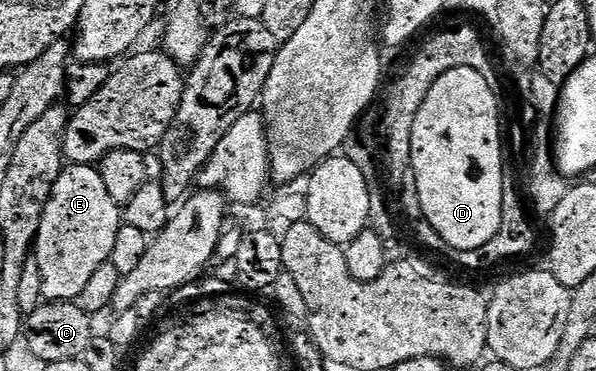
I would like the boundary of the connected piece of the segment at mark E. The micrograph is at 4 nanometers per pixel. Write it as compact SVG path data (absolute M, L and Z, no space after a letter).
M65 165L44 209L40 230L36 233L34 243L34 261L40 269L39 289L47 301L79 299L81 292L89 284L90 278L109 261L108 257L112 258L115 255L115 244L122 231L120 210L122 210L121 203L116 202L114 196L110 196L95 165Z

